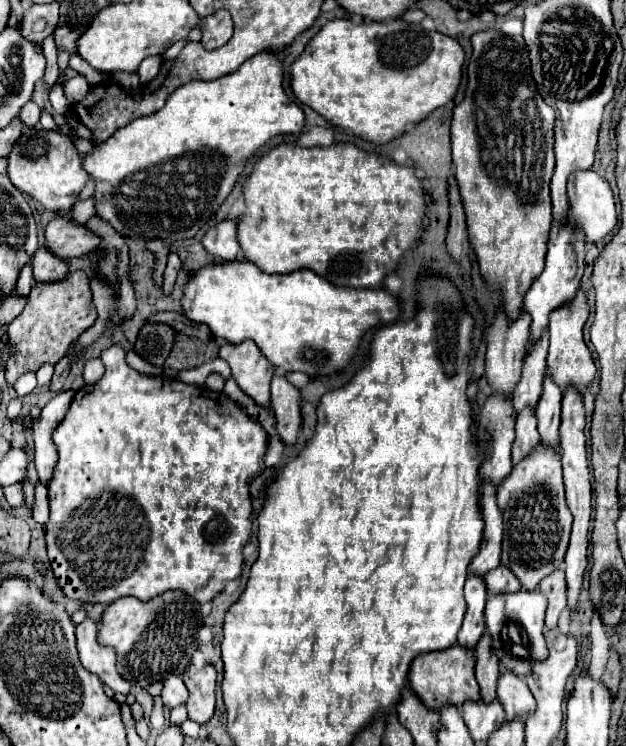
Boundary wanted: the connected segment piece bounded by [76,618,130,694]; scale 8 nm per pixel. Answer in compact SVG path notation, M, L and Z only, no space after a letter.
M90 618L76 626L76 646L80 654L80 664L88 672L96 674L114 692L128 694L130 684L116 672L116 652L112 648L100 646L96 640L96 632L98 626Z

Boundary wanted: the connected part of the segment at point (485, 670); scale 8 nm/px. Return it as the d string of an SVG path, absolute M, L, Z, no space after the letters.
M484 630L474 650L476 650L476 680L480 684L480 696L482 696L482 702L490 704L496 698L496 682L500 676L500 664L492 650L488 630Z

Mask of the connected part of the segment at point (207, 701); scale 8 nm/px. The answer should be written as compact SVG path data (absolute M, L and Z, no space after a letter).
M206 664L202 668L194 668L188 666L188 670L184 672L182 680L188 686L190 698L186 702L188 708L188 718L198 722L198 724L206 724L212 716L214 716L214 708L216 708L216 668Z

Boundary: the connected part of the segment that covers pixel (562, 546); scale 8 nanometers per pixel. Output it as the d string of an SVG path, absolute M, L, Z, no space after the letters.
M540 444L528 460L514 464L508 480L498 488L498 506L504 516L502 564L518 576L524 590L536 590L538 582L564 562L572 528L572 512L568 512L564 496L560 456L548 452L548 448Z

